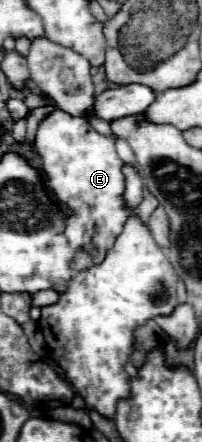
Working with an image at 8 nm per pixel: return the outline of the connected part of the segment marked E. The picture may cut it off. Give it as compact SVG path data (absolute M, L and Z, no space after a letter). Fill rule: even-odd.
M55 110L39 124L35 148L43 158L43 174L47 188L61 204L71 210L67 218L65 236L77 248L73 268L79 272L93 264L99 264L105 258L105 252L111 248L113 240L121 234L123 224L129 216L129 210L123 202L123 160L117 156L113 136L103 136L97 130L91 130L91 124L85 118L75 118L63 110ZM93 230L97 230L99 244L97 250L89 254L81 246L91 240Z

